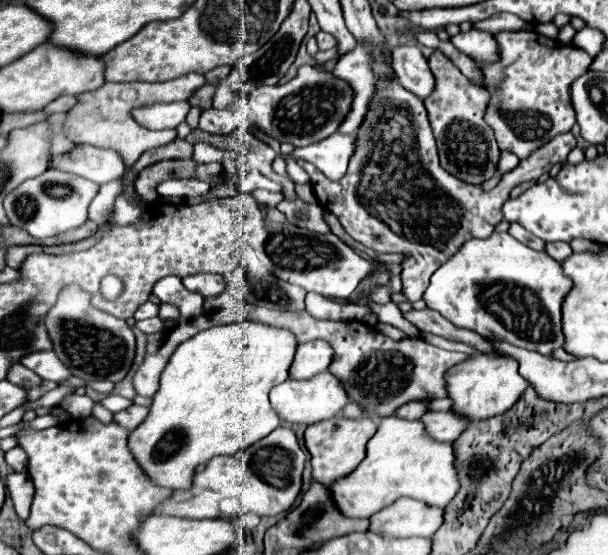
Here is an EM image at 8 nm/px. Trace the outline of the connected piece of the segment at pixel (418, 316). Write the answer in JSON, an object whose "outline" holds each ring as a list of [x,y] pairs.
{"outline":[[[412,309],[412,311],[404,313],[404,317],[412,325],[416,325],[422,333],[434,333],[434,335],[440,335],[440,337],[446,337],[446,339],[468,343],[478,353],[494,353],[492,345],[482,335],[478,335],[476,331],[470,331],[470,329],[462,329],[462,327],[452,325],[448,319],[440,317],[440,313],[432,313],[432,309],[422,309],[422,311]]]}

